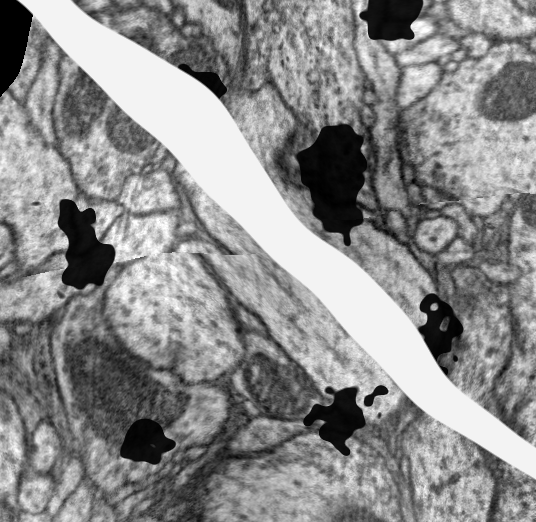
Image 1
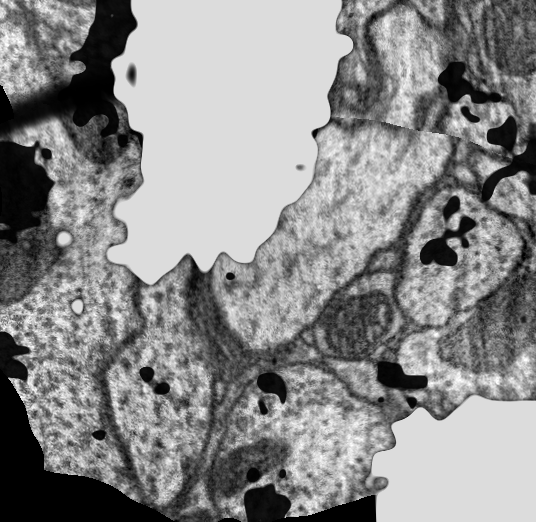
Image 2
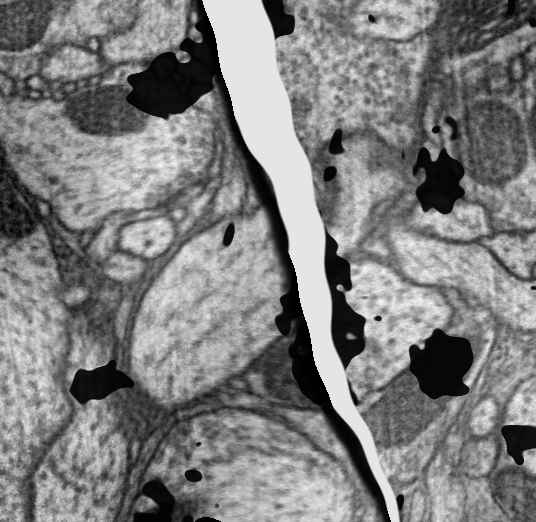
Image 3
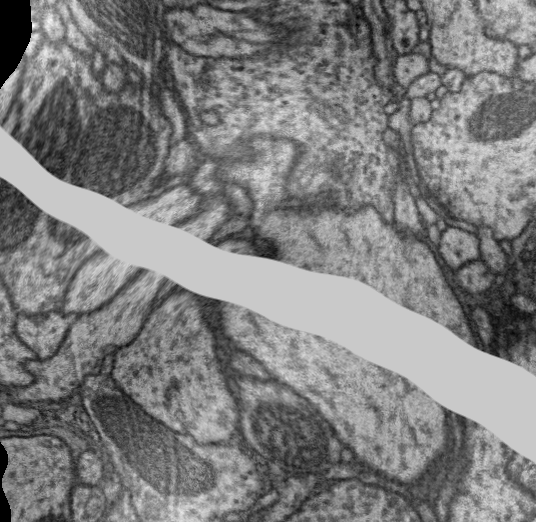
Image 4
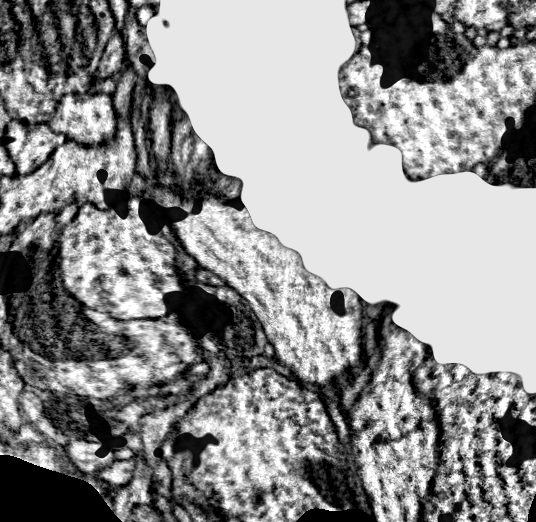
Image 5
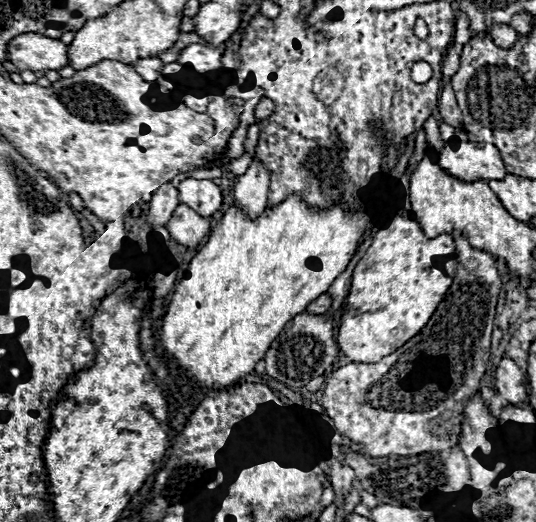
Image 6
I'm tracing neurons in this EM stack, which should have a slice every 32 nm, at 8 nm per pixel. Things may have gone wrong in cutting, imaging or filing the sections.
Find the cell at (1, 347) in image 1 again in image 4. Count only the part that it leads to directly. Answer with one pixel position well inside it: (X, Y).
(19, 415)

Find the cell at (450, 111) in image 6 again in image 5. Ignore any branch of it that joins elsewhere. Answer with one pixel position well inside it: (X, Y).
(110, 63)

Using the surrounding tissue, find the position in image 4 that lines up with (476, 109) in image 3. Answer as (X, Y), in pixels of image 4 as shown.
(131, 115)

